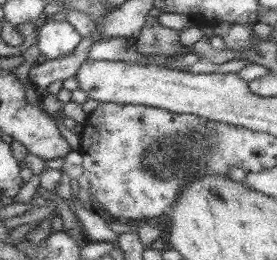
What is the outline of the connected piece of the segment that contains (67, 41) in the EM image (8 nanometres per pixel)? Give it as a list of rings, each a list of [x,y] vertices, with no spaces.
[[[48,18],[39,30],[38,49],[48,59],[71,54],[84,38],[67,21]]]

